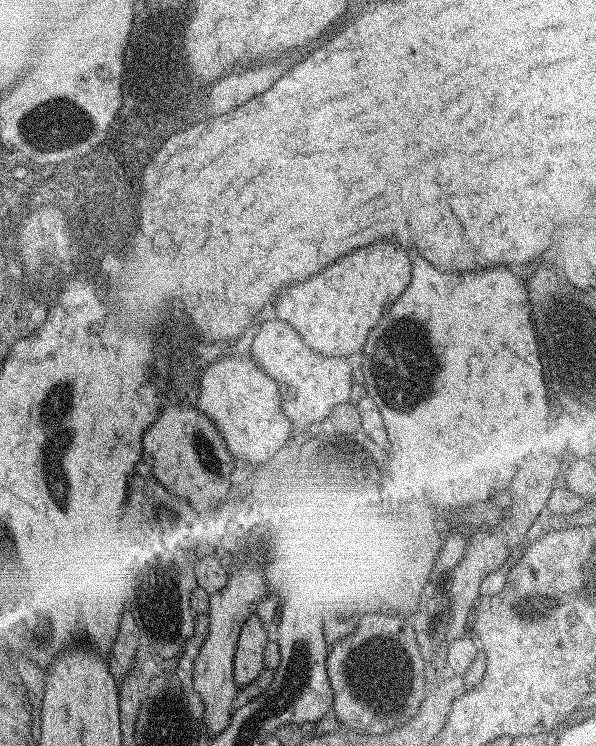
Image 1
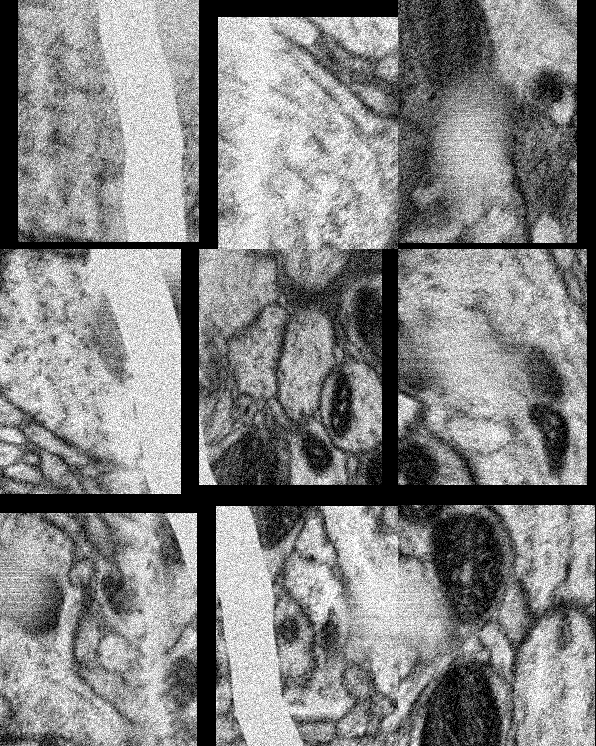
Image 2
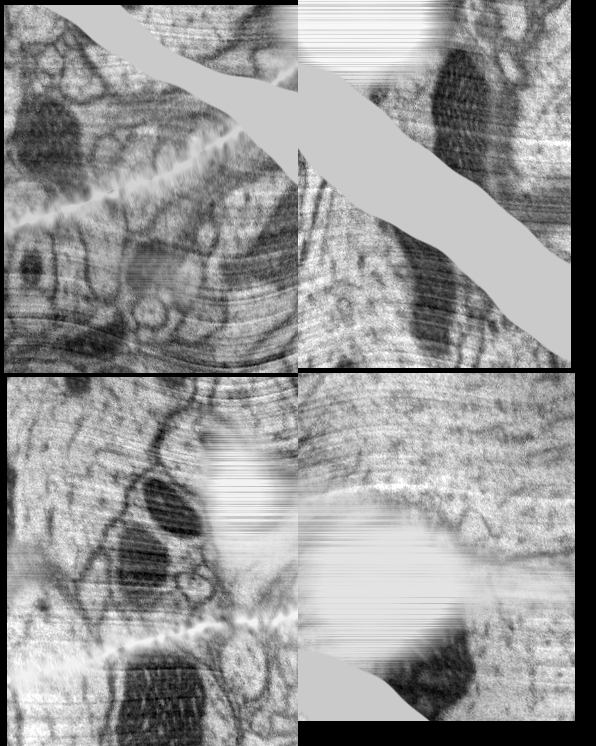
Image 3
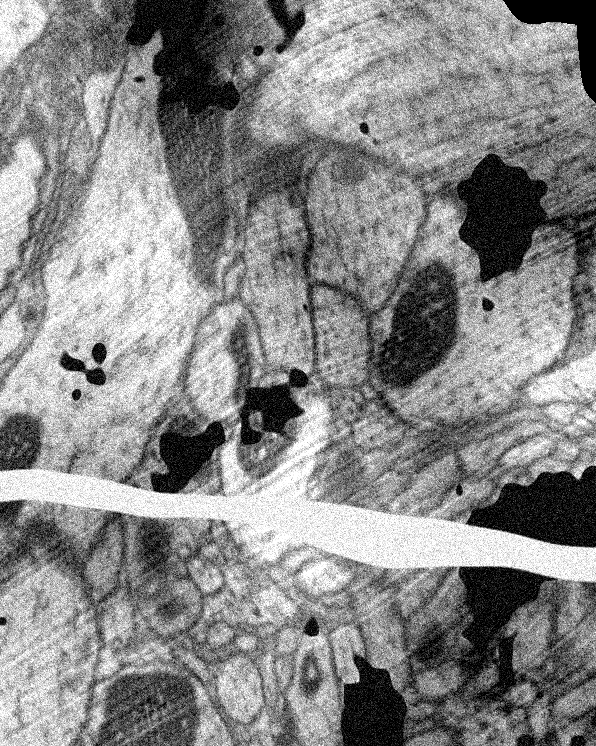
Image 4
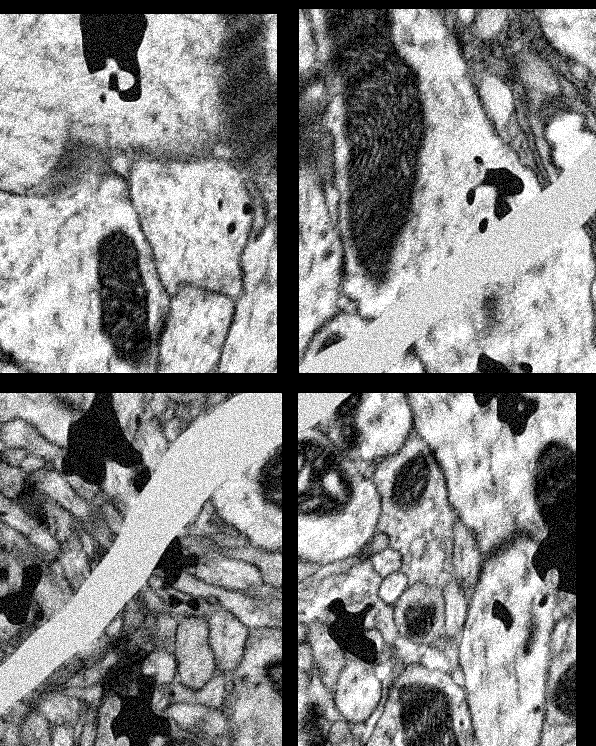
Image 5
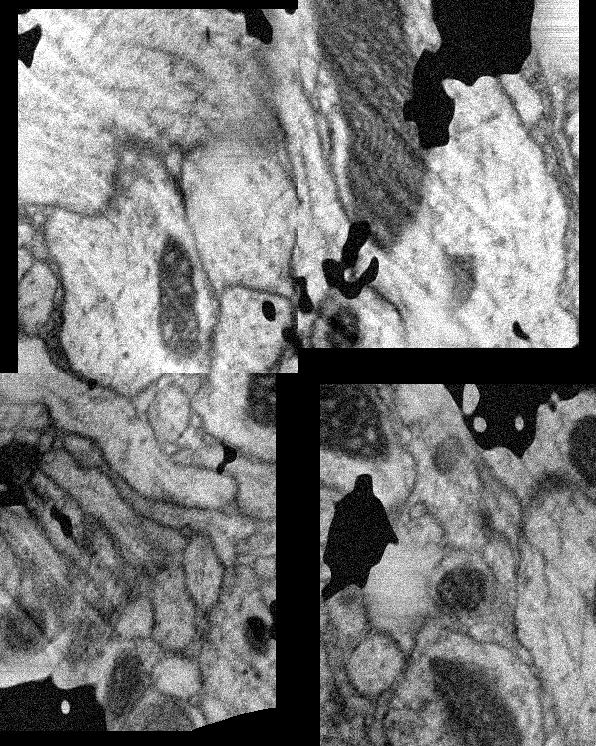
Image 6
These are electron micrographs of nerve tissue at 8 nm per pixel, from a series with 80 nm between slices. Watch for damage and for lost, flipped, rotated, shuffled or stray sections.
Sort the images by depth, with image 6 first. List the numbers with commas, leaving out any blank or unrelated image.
6, 5, 4, 3, 2, 1

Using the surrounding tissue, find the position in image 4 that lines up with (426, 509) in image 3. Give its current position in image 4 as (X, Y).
(419, 185)

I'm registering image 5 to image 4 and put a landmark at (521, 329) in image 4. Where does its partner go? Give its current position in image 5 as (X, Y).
(41, 316)

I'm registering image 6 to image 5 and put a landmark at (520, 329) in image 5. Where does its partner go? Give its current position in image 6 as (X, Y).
(491, 293)

